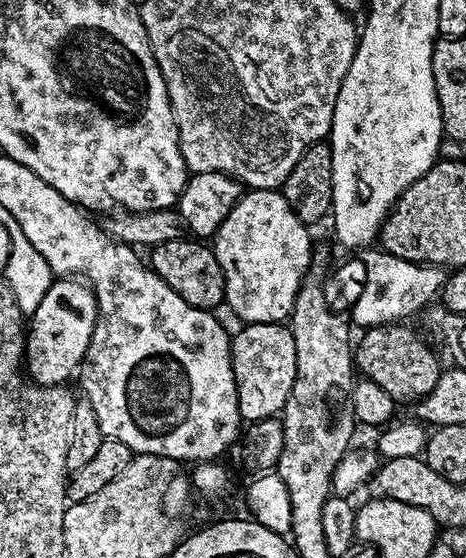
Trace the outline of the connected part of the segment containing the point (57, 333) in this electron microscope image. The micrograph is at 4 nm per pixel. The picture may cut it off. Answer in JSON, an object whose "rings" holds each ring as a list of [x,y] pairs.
{"rings":[[[53,280],[42,303],[30,315],[30,332],[26,337],[27,376],[38,385],[65,384],[67,377],[79,370],[90,347],[96,315],[96,296],[83,280]]]}

